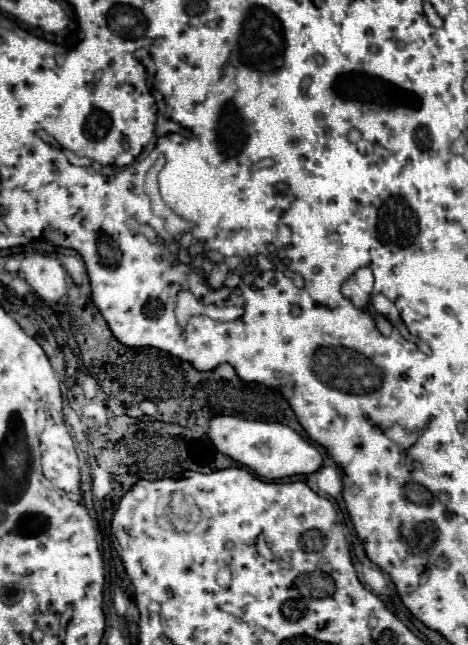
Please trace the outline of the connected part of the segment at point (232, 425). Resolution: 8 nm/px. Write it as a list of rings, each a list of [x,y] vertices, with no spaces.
[[[218,415],[210,421],[210,431],[208,431],[208,437],[212,441],[212,445],[222,453],[226,453],[226,457],[238,461],[240,465],[248,467],[250,471],[256,471],[256,475],[264,477],[264,479],[284,479],[286,475],[310,475],[314,471],[318,471],[322,467],[322,455],[320,451],[308,443],[304,437],[300,437],[294,429],[282,425],[282,423],[266,423],[266,421],[248,421],[248,419],[242,419],[242,417],[234,417],[234,415]]]

